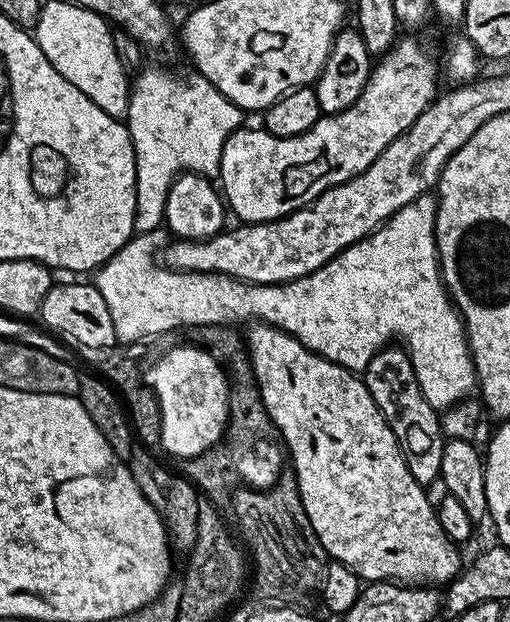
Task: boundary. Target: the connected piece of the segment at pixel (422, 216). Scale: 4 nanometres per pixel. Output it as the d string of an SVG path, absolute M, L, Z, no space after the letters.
M435 194L420 195L414 201L410 201L410 205L402 205L402 209L398 209L398 213L391 215L368 238L358 241L354 245L350 245L345 251L338 252L325 267L318 269L314 274L307 275L301 279L295 279L289 283L243 283L241 279L232 279L228 275L217 275L207 271L171 271L160 266L156 256L158 243L155 243L154 240L155 238L152 237L133 237L129 239L124 244L123 249L110 256L107 263L99 268L94 275L94 286L98 289L98 293L102 293L103 299L106 300L106 309L110 309L110 318L114 320L114 333L121 344L124 342L124 345L132 345L137 341L144 341L149 337L158 335L166 335L169 331L178 331L185 327L197 327L198 325L210 325L211 323L232 325L237 322L235 319L249 318L248 320L268 323L272 327L282 328L286 333L293 335L295 339L300 339L302 345L306 345L306 349L310 349L314 353L318 353L322 357L326 357L330 361L342 365L353 373L364 372L370 365L372 358L384 347L389 346L389 344L395 341L407 351L412 362L412 368L416 374L416 380L426 397L426 401L430 401L430 405L437 409L447 409L461 402L465 397L468 397L464 395L470 394L471 391L473 394L477 390L476 370L472 364L472 354L468 348L468 338L464 332L464 320L461 319L459 311L456 310L456 306L449 299L448 291L444 287L444 279L440 276L440 258L436 255Z

